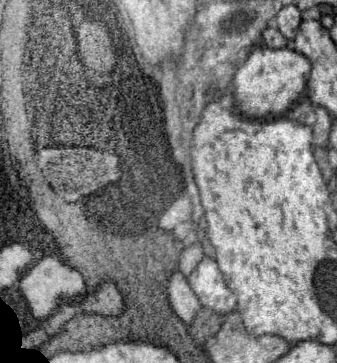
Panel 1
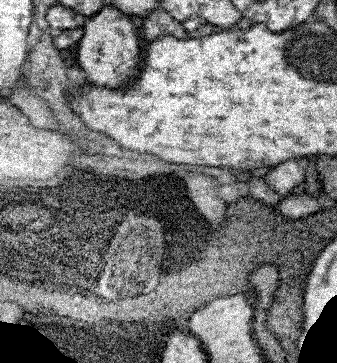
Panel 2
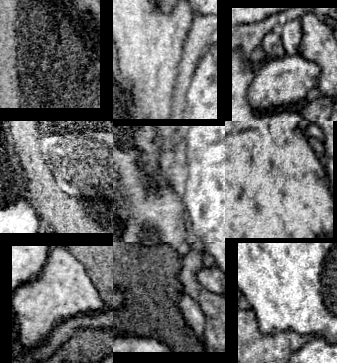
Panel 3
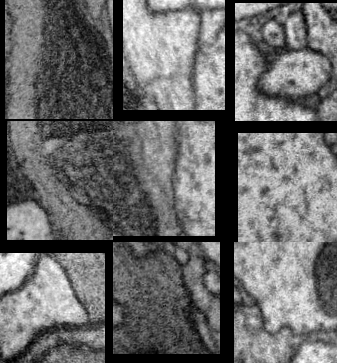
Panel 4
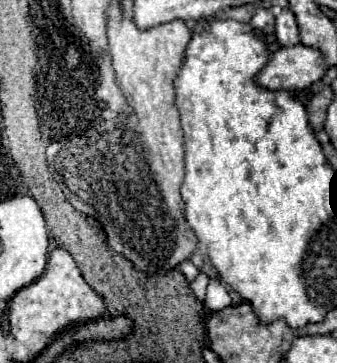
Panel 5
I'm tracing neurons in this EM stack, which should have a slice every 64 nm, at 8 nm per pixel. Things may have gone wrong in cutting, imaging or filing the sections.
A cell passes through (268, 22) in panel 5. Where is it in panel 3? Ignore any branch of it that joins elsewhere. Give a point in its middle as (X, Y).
(273, 45)

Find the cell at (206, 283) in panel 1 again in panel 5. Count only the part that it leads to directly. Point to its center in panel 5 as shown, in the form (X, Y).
(217, 297)

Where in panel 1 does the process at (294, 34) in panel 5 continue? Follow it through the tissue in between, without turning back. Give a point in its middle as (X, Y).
(290, 20)

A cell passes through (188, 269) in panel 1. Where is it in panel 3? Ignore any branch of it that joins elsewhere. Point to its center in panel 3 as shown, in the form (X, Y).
(256, 362)

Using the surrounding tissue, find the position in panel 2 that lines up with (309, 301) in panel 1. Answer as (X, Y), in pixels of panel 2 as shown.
(329, 89)

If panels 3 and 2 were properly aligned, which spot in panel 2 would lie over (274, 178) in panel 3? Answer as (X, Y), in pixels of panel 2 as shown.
(210, 78)

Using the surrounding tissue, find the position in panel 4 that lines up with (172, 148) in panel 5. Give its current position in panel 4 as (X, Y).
(165, 144)

